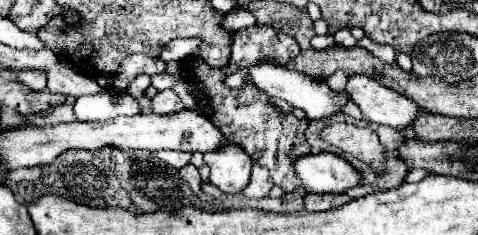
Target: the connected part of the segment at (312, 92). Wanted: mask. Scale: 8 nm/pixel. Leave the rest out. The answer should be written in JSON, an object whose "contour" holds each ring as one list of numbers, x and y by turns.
{"contour":[[262,63,262,65,254,65,254,67,248,67,248,69,240,69,236,71,234,75,226,77,224,83,230,87,230,89,238,89,242,83,244,83,244,77,248,77,262,89,266,91,270,97,274,99,282,99,286,103,290,103,292,107,296,109,302,109,306,113,306,119,330,119,338,113,344,113,344,107,346,103,350,101,350,95,346,91,332,91,326,81,320,81,320,79,312,79,304,73,298,73,298,71,290,71,286,67,276,67,276,65,270,65,270,63]]}

